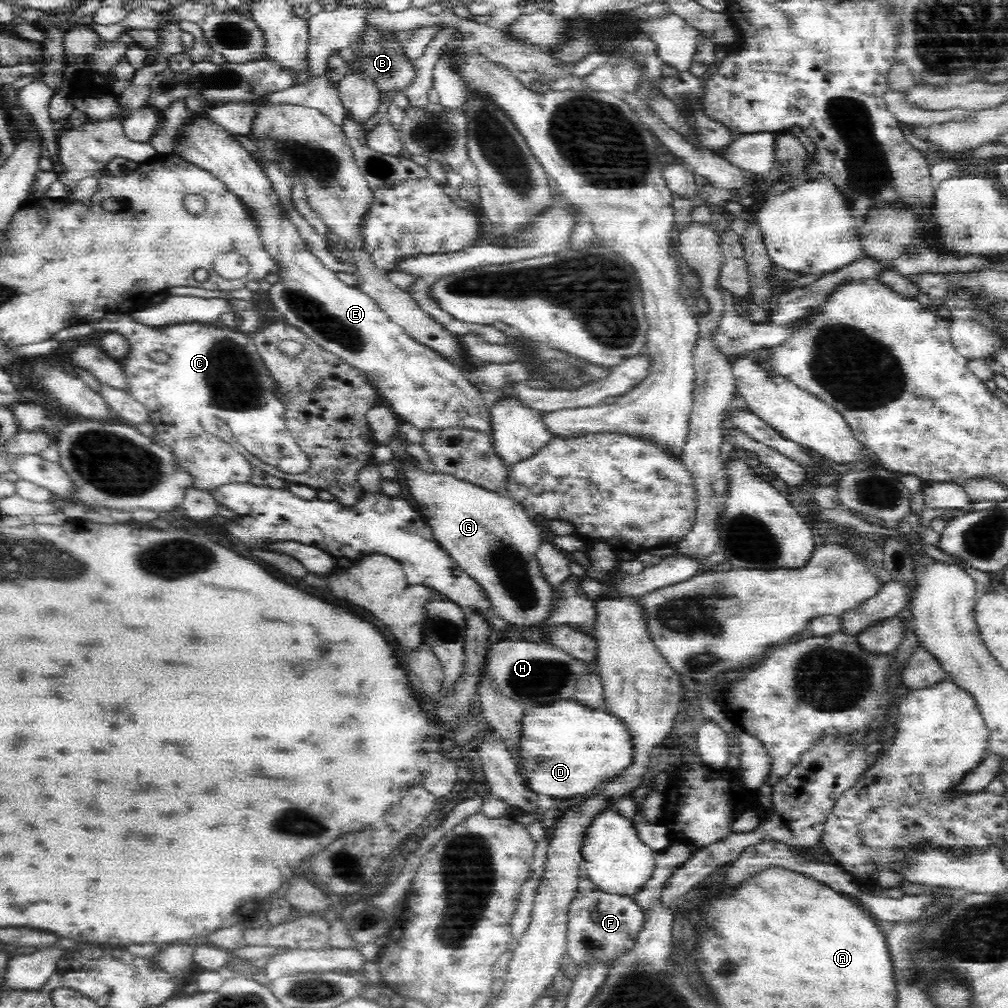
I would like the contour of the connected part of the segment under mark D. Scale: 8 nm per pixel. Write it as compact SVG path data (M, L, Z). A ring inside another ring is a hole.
M572 699L522 710L514 744L505 746L505 740L500 738L500 741L512 757L516 775L520 775L526 789L553 799L590 793L610 776L624 771L632 760L630 737L624 725L606 711L582 707Z

